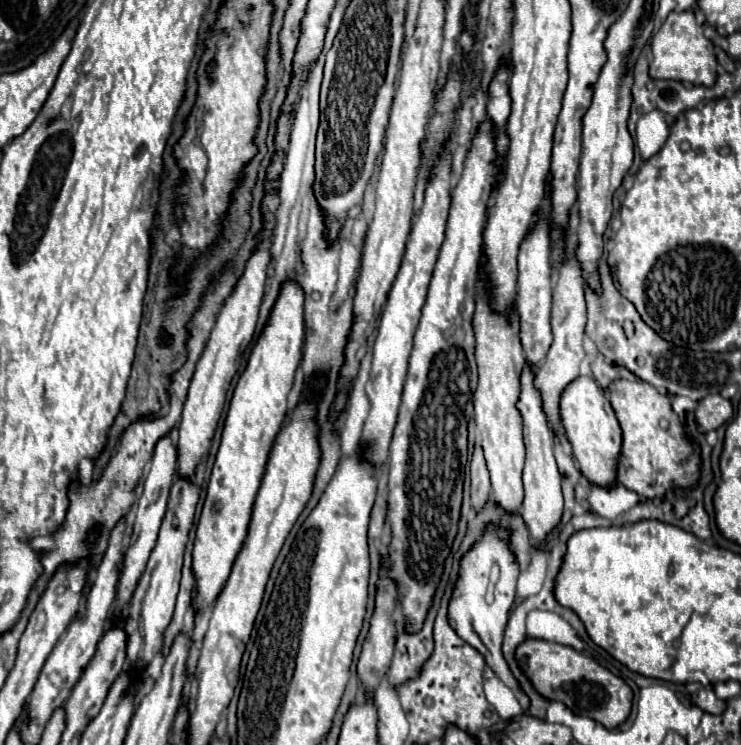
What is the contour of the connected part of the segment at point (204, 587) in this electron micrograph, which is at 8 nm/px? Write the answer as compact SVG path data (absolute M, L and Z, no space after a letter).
M290 278L284 280L284 284L280 286L268 322L262 328L250 352L244 372L240 374L224 422L222 442L212 468L208 496L204 502L194 544L192 562L196 574L194 596L200 610L204 610L210 602L216 600L224 582L230 576L236 554L244 544L254 496L258 492L272 442L288 410L286 400L300 362L302 338L304 338L304 290L296 280Z

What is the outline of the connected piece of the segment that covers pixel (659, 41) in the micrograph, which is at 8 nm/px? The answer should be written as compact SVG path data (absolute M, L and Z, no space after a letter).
M670 12L660 30L652 36L652 54L654 60L650 64L650 76L660 80L678 80L690 82L696 86L714 86L716 82L716 56L714 44L704 36L702 26L696 24L694 12Z

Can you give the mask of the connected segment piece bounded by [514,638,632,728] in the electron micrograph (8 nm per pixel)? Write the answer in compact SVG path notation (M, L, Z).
M526 638L522 644L518 644L514 656L534 690L546 700L558 700L574 714L592 718L606 728L616 728L628 718L632 708L630 686L622 678L614 676L610 670L602 668L596 660L576 652L574 648L556 642Z

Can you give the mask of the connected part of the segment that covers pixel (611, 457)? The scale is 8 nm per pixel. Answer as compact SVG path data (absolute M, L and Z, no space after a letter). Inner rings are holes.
M578 376L572 380L560 396L560 420L566 430L566 438L572 444L572 454L580 472L600 486L610 486L616 480L616 462L622 442L622 430L614 416L608 398L590 376Z

